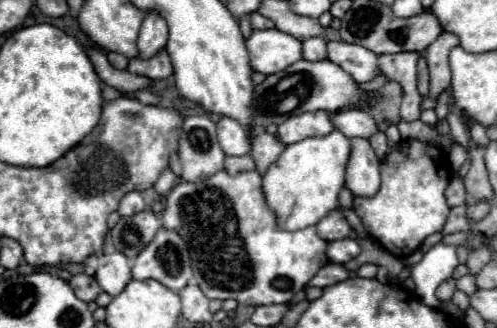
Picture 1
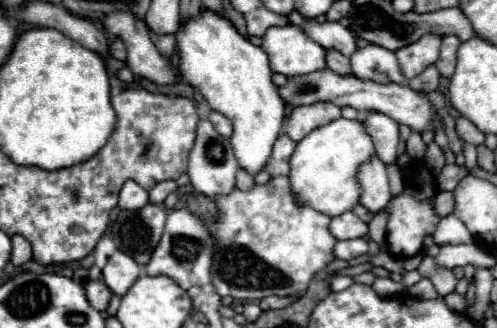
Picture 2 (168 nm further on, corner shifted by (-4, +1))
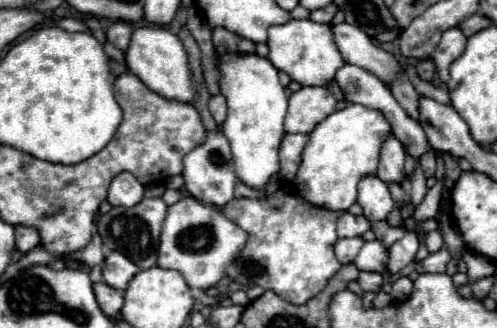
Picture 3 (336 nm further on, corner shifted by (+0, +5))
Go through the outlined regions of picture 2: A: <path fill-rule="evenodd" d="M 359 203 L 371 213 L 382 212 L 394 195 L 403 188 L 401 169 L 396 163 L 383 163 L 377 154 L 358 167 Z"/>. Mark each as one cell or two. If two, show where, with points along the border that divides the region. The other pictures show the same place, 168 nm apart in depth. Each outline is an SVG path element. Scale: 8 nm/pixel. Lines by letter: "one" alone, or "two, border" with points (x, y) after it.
A: two, border (386, 164), (385, 170), (389, 190), (392, 195)

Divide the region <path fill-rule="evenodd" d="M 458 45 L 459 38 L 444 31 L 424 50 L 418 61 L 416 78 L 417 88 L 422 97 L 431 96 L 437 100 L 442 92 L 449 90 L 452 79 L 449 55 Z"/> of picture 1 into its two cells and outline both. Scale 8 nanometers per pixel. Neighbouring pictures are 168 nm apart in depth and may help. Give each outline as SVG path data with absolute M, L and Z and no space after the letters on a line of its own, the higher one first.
M442 32L430 46L424 50L430 75L428 96L436 100L442 92L449 90L452 79L449 55L455 46L460 45L459 38L450 32Z
M424 56L418 61L417 88L422 97L428 96L430 89L430 75L428 64Z

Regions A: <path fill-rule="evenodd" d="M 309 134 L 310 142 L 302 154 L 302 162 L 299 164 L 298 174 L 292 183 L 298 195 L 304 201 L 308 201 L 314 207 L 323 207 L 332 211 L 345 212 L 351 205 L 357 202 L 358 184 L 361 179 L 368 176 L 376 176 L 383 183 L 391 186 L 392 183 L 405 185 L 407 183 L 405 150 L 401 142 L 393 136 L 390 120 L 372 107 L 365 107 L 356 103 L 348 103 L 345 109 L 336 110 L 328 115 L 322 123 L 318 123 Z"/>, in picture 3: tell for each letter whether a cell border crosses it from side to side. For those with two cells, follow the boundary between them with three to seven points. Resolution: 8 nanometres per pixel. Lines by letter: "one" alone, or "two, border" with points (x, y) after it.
A: two, border (392, 136), (389, 136), (381, 145), (376, 175)

